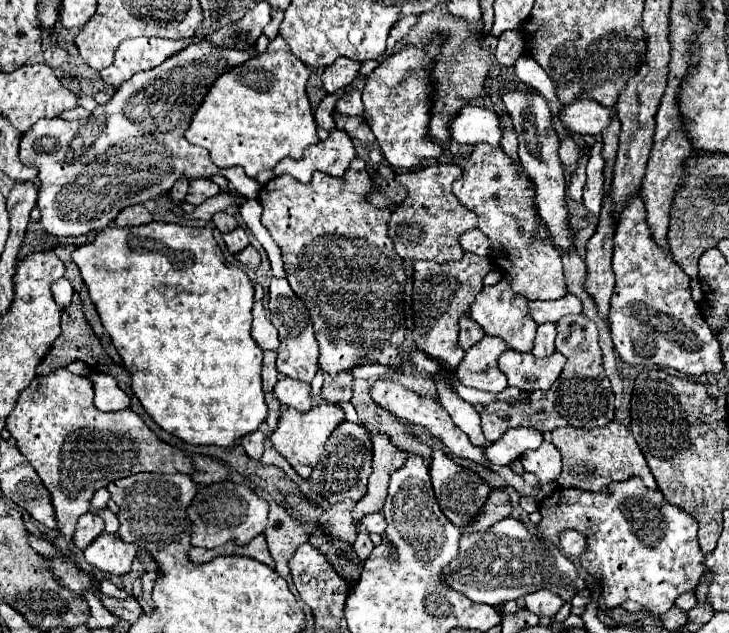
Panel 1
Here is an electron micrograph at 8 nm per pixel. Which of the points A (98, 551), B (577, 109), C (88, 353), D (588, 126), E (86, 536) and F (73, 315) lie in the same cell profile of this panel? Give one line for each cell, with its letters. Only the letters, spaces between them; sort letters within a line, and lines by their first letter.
A
B D
C F
E

